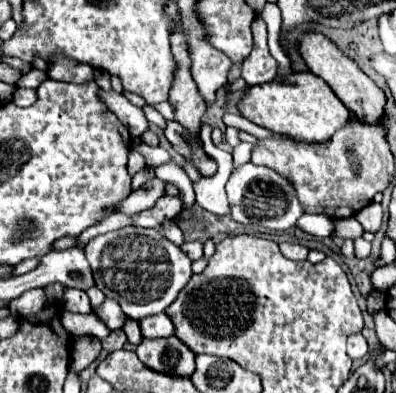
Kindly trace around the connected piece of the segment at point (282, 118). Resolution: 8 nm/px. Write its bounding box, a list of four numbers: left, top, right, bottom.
[238,72,350,142]

